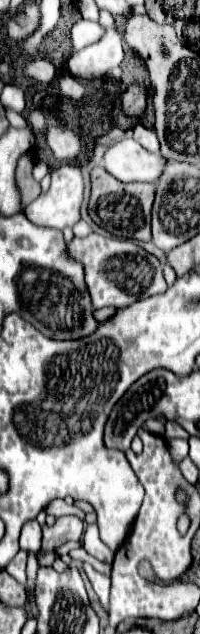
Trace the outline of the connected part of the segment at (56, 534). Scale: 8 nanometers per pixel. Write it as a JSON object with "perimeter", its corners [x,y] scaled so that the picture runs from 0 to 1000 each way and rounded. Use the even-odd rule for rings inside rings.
{"perimeter":[[[315,812],[275,822],[275,828],[215,828],[215,856],[195,872],[275,869],[335,853],[405,853],[415,847],[415,822],[375,812]]]}

